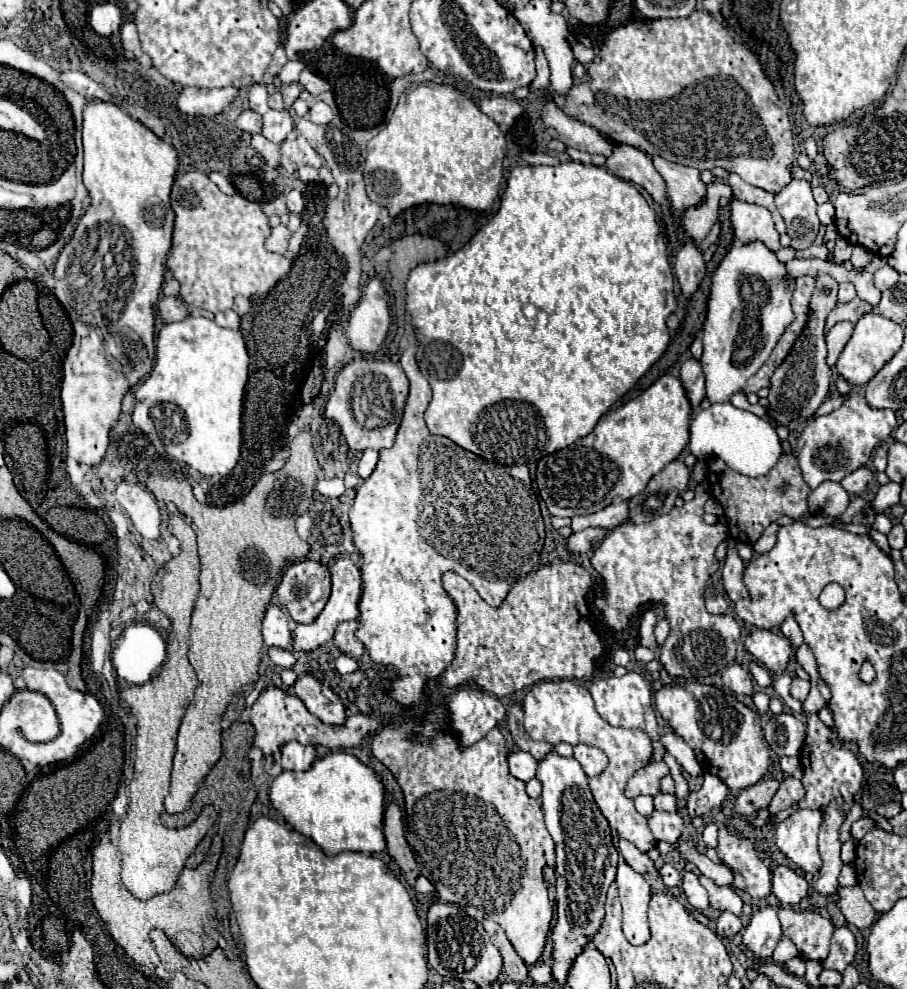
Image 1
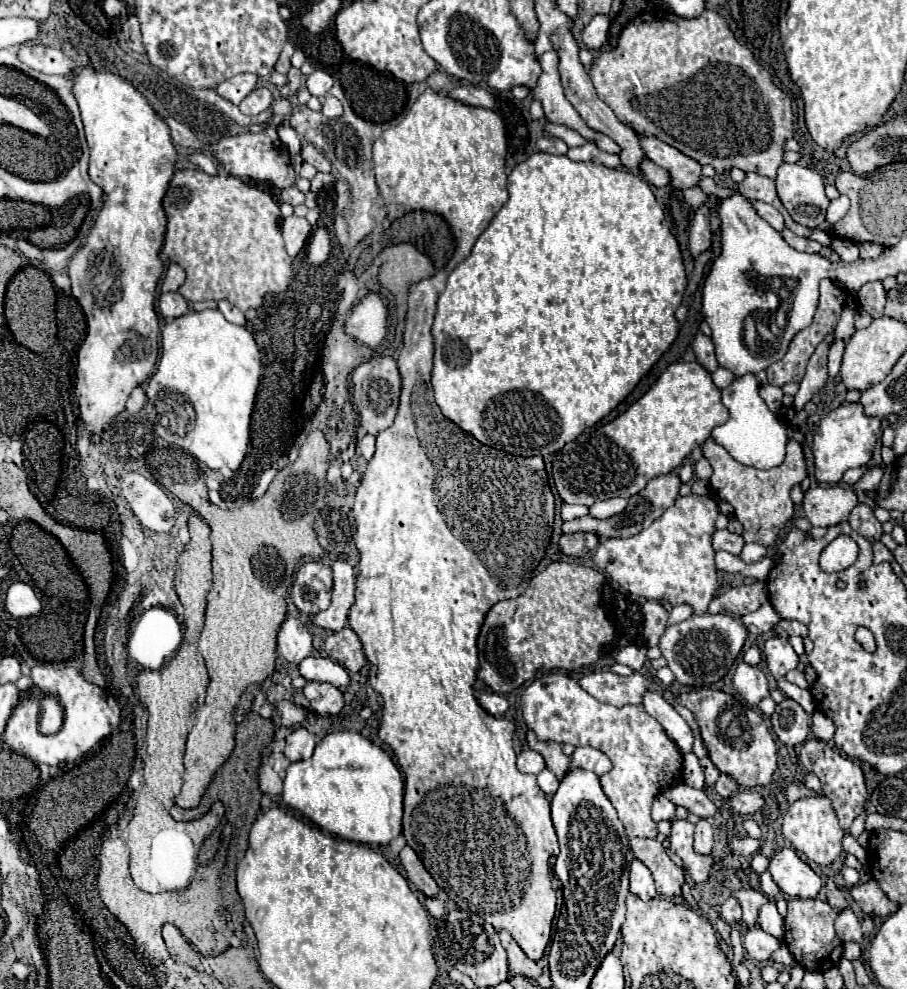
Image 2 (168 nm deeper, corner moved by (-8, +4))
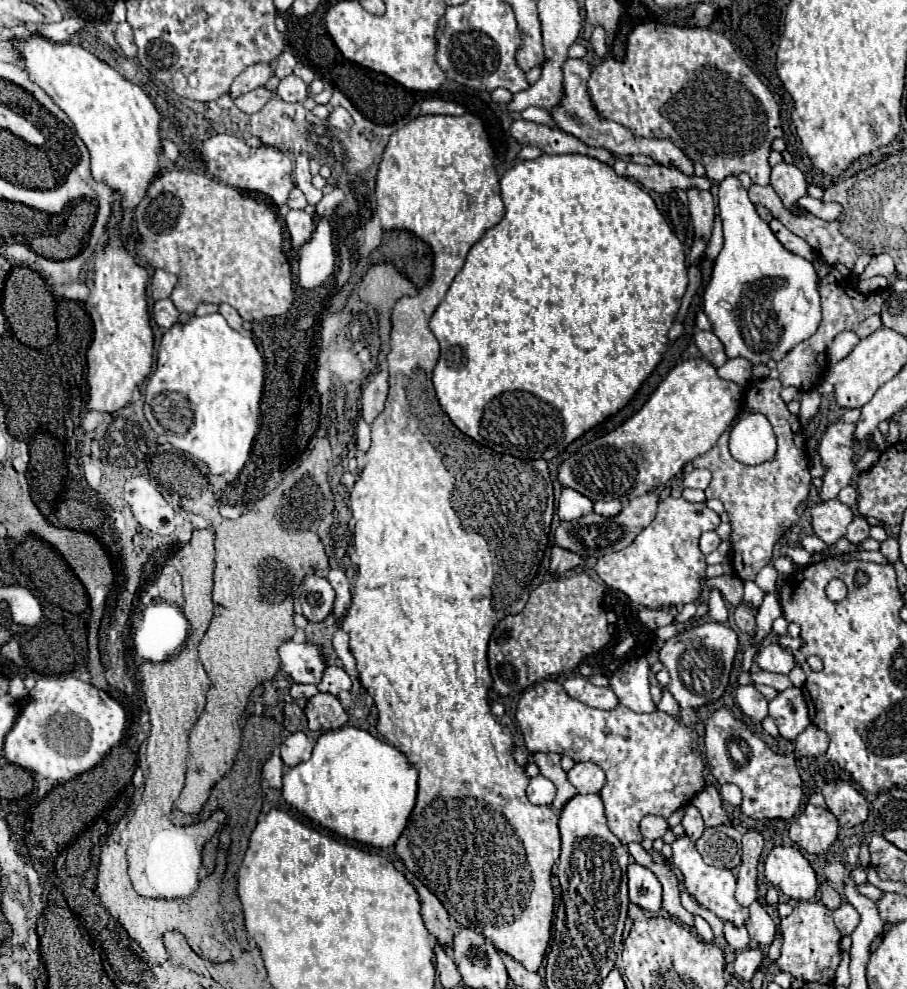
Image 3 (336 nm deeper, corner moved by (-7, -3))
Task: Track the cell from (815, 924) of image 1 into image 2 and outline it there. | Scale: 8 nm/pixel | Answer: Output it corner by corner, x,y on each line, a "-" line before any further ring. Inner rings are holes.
793,898
789,900
789,912
785,916
785,944
789,946
795,962
803,966
805,970
811,972
825,972
833,966
839,964
841,954
843,954
843,944
835,934
833,922
837,918
837,912
823,900
811,898
811,900
801,900

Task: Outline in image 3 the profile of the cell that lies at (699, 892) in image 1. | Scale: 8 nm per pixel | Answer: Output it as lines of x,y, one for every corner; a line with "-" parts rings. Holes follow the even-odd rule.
688,835
678,837
672,843
672,865
682,873
684,877
684,887
688,889
688,893
698,901
698,905
710,909
712,913
716,913
722,921
730,921
734,925
744,925
744,921
748,919
748,909
740,907
734,899
734,889
736,889
736,879
734,873
730,869
720,869
720,867
712,867
706,865
702,855
698,853
694,841

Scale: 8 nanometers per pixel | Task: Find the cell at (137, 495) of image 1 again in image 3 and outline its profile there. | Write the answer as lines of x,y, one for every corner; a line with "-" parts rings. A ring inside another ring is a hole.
134,477
124,483
124,499
132,509
136,521
156,533
156,535
170,535
176,529
174,523
174,509
170,503
160,495
154,483
144,477

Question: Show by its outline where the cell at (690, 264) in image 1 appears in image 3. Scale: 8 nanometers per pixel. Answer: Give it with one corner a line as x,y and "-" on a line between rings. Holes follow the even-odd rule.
690,189
688,191
688,209
692,215
692,225
694,225
694,237
696,239
710,239
712,233
712,223
714,223
714,199
710,191
698,191

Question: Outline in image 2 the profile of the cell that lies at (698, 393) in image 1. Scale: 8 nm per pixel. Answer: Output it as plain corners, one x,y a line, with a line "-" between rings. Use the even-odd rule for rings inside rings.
699,332
695,336
695,340
693,340
693,350
697,354
697,362
703,364
709,372
715,372
719,368
717,358
715,358
715,346
713,346
711,336
705,336
705,334

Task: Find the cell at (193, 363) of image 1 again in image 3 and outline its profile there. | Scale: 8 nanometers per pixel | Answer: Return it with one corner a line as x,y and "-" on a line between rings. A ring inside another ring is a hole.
220,313
190,317
186,323
176,323
164,333
160,341
158,363
146,385
144,403
150,409
150,413
146,413
146,419
154,433
162,435
174,449
180,449
204,461
214,475
240,473
250,457
254,435
258,433
264,359
250,337
252,338
252,332
245,330
243,324
242,331
230,329

